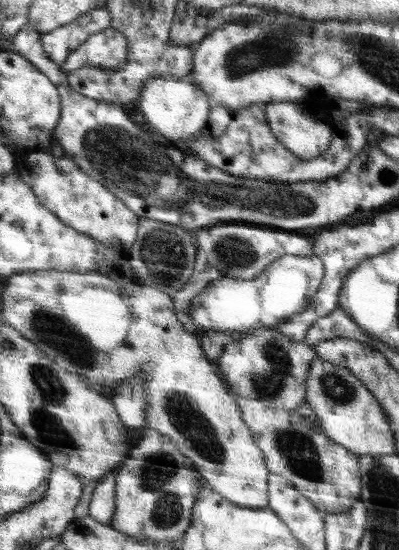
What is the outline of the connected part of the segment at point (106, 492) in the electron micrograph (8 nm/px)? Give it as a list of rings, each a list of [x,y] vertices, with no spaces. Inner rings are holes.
[[[117,469],[95,485],[89,505],[89,516],[102,524],[110,524],[117,510]]]

